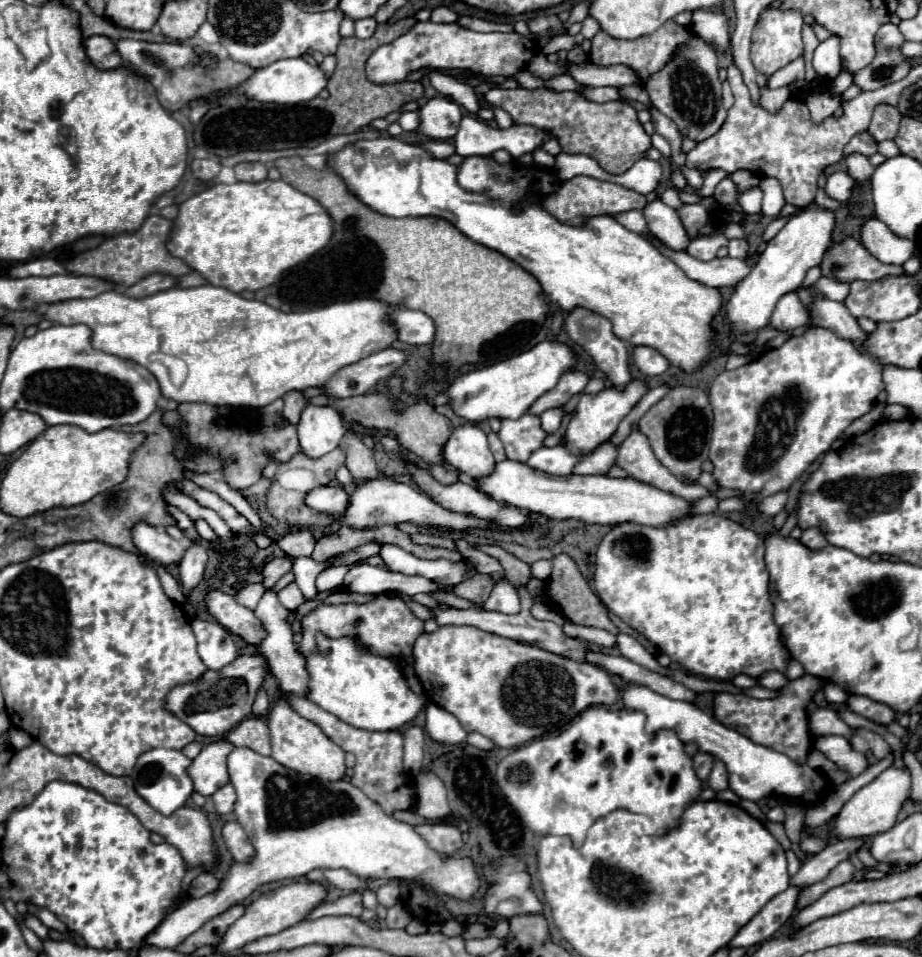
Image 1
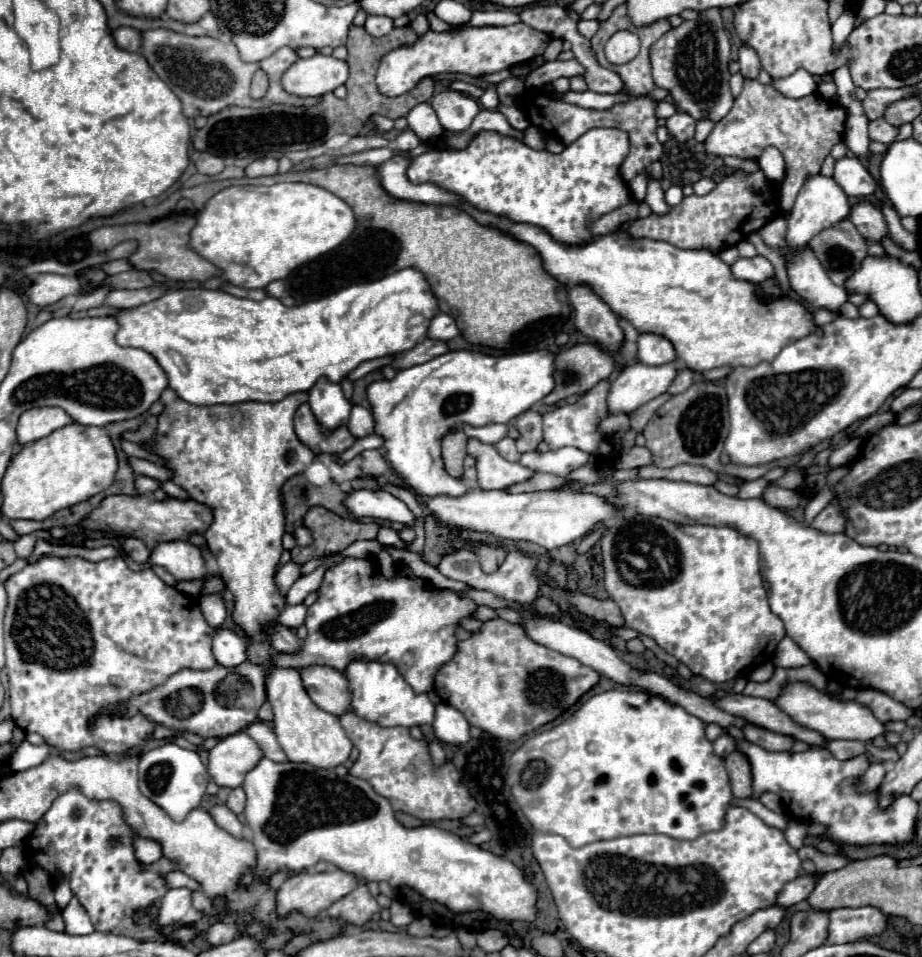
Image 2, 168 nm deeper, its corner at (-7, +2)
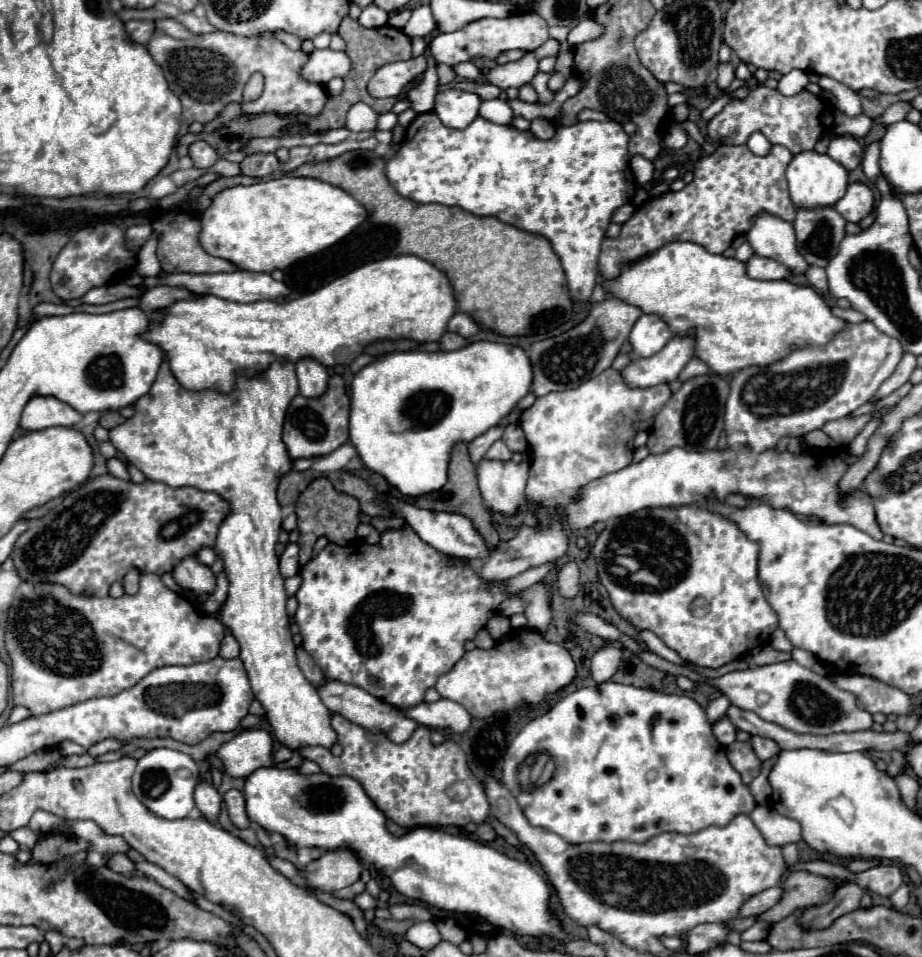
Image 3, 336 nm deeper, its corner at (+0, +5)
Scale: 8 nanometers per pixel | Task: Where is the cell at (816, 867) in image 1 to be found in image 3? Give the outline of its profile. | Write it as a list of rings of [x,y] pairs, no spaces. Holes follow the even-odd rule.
[[[771,887],[767,891],[761,891],[757,895],[753,895],[751,899],[747,899],[741,907],[739,907],[739,917],[753,917],[759,915],[763,911],[767,911],[771,905],[775,905],[775,901],[779,901],[781,893],[779,887]]]

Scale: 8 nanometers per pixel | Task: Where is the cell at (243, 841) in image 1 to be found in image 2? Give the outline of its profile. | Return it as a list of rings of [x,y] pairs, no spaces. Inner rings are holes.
[[[224,804],[214,806],[214,808],[210,810],[210,814],[212,814],[212,818],[216,820],[216,824],[218,824],[220,828],[224,828],[226,832],[230,832],[234,838],[244,838],[244,836],[242,836],[244,824],[242,824],[242,822],[238,820],[238,816],[236,816],[234,812],[230,812]]]

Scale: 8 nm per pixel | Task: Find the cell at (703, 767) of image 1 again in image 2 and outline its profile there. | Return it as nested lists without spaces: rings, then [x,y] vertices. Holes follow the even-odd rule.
[[[722,734],[716,742],[714,742],[714,754],[720,758],[726,758],[730,752],[736,750],[736,742],[730,734]]]

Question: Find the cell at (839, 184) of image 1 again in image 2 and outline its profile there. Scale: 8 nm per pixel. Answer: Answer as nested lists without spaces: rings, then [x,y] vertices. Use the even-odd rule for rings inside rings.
[[[842,158],[834,166],[834,180],[846,192],[846,196],[868,198],[876,192],[876,182],[868,174],[866,166],[858,158]]]

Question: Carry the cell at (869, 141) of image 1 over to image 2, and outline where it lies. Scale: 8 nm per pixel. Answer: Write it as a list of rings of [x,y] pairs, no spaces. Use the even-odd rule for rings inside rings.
[[[884,118],[872,120],[868,124],[868,136],[872,142],[882,142],[882,144],[892,144],[894,138],[898,134],[898,128],[890,126],[888,122],[884,122]]]

